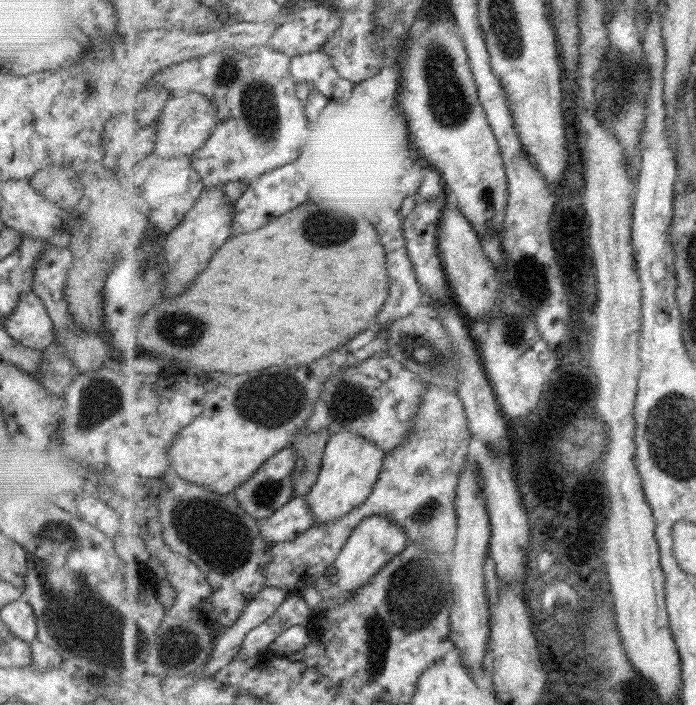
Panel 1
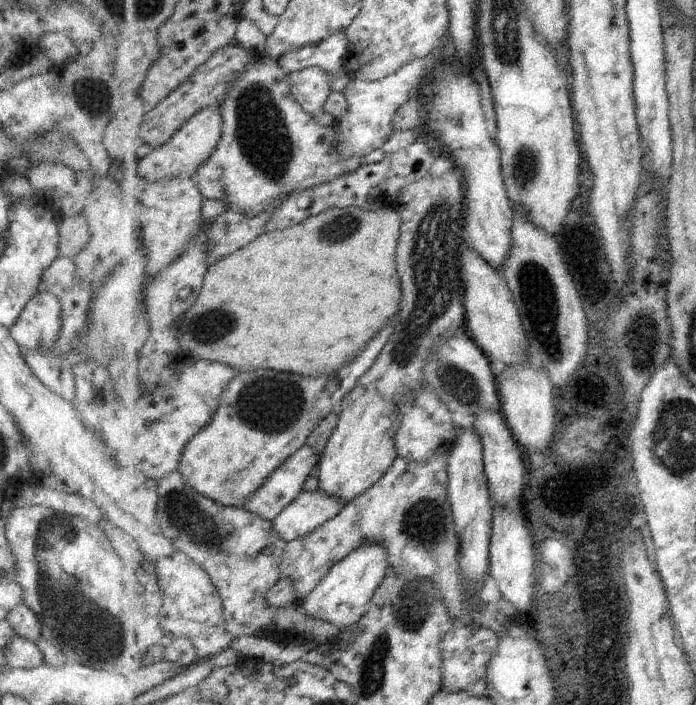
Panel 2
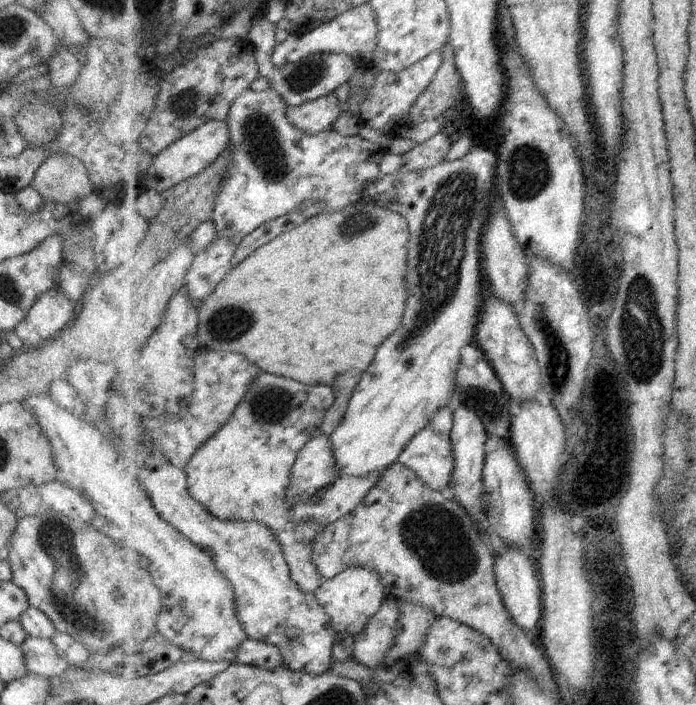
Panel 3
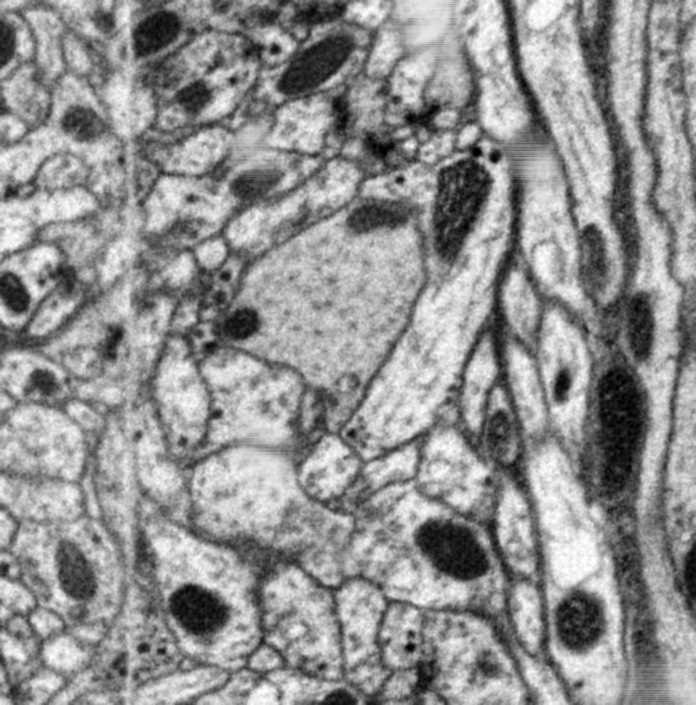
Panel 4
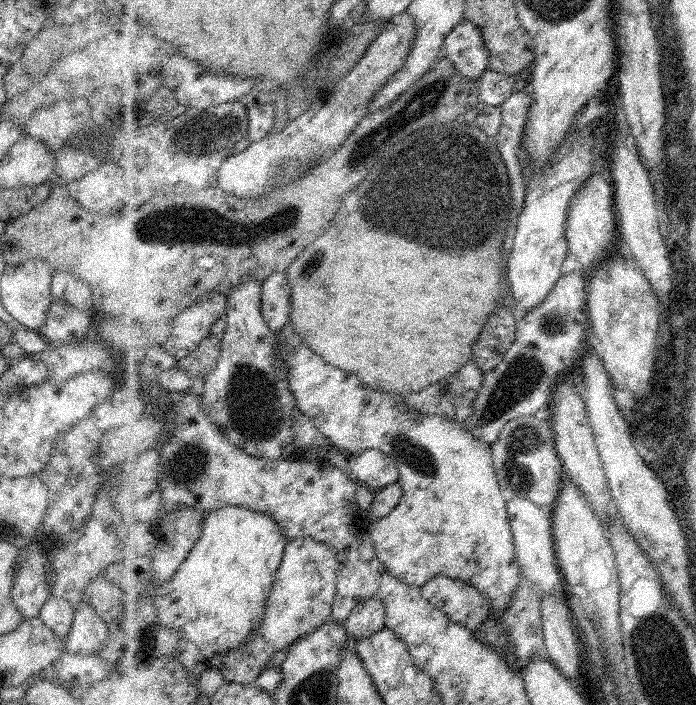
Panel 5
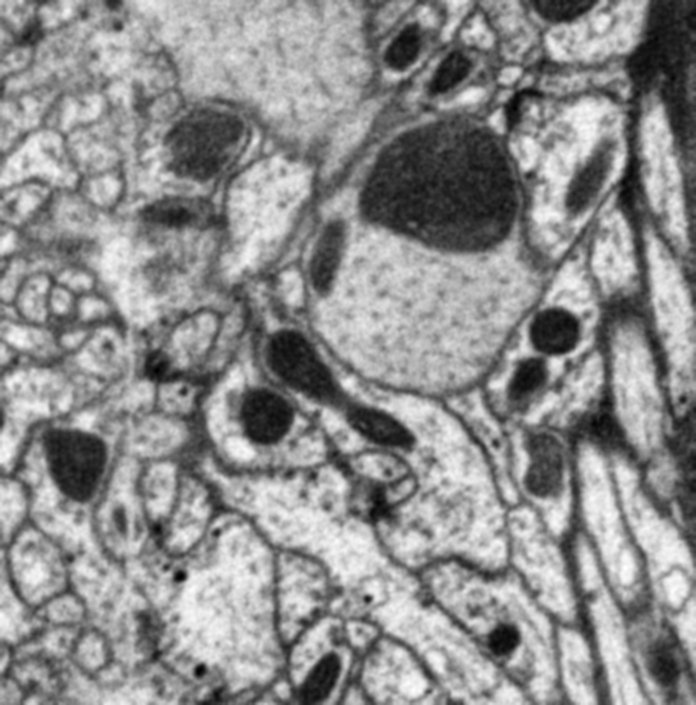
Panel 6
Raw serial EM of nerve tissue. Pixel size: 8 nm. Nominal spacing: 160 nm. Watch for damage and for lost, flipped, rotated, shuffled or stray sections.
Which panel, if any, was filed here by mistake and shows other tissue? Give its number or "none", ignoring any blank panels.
none

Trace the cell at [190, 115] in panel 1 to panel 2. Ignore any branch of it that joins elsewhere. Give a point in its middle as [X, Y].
[195, 143]

